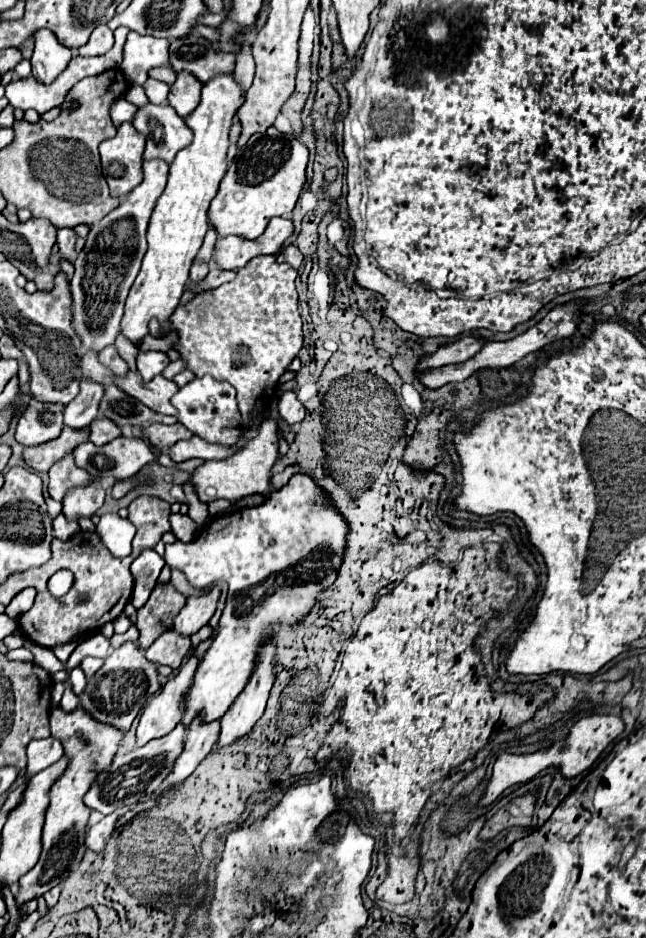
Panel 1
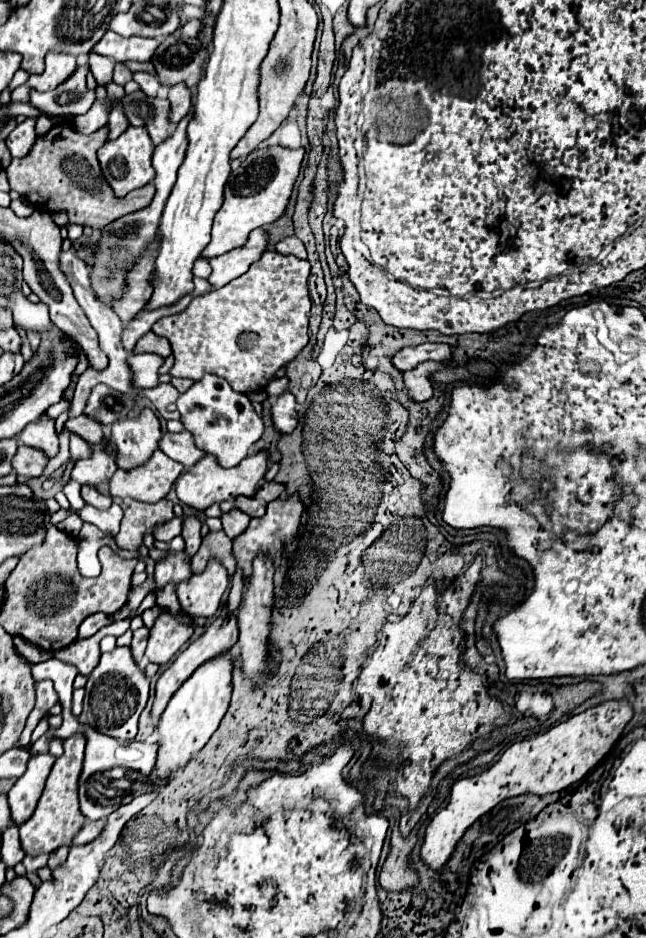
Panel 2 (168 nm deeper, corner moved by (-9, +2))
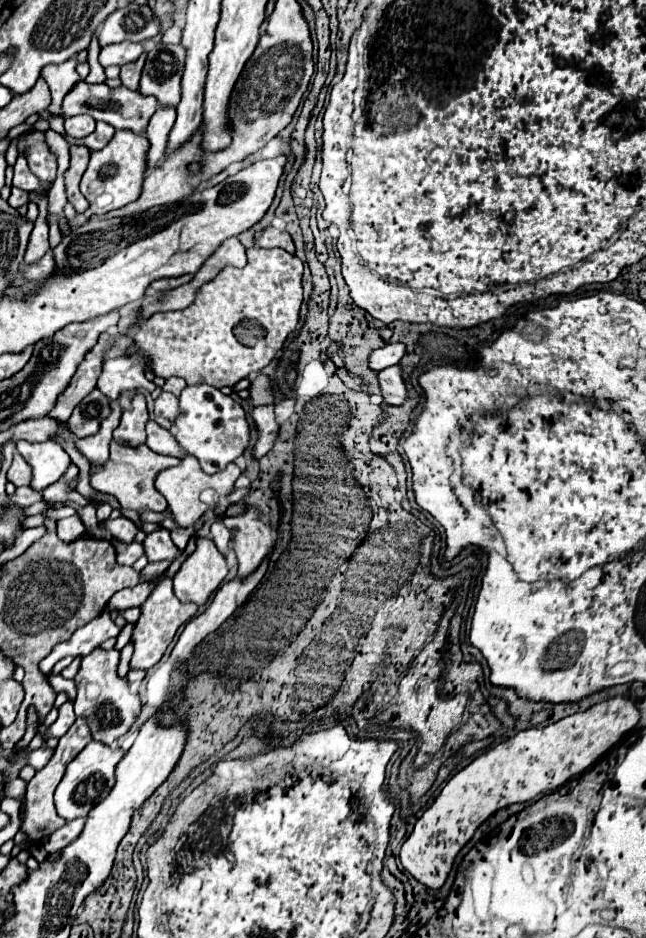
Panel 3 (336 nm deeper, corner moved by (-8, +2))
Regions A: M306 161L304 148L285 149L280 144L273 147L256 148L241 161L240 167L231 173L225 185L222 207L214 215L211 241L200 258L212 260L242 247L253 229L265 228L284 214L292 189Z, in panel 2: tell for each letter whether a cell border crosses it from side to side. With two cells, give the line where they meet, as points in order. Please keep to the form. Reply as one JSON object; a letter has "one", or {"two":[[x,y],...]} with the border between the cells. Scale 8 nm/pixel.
{"A":"one"}

